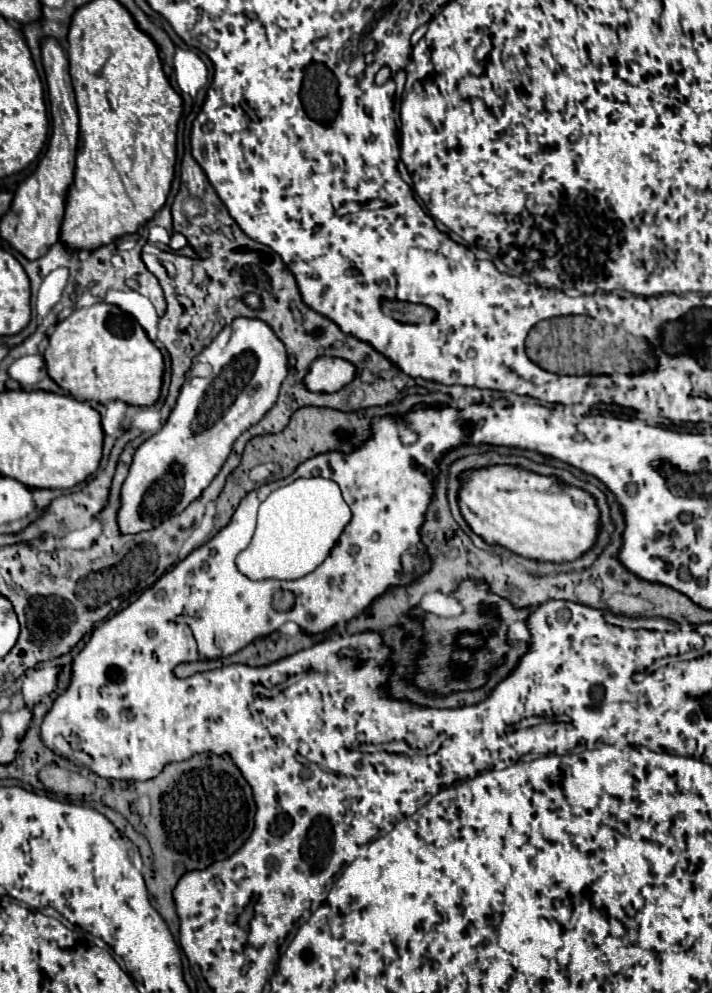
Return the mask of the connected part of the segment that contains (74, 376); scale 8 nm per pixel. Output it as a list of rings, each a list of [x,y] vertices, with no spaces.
[[[98,302],[90,308],[76,308],[54,326],[42,356],[48,376],[78,400],[102,404],[122,400],[132,406],[150,406],[160,396],[162,354],[142,332],[142,326],[118,306]]]

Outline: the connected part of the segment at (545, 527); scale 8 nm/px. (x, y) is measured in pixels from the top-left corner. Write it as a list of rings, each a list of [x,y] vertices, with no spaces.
[[[492,466],[462,474],[460,510],[470,528],[488,544],[504,546],[520,556],[544,562],[570,562],[594,546],[598,534],[598,508],[594,498],[578,488],[568,488],[556,478],[538,476],[514,466]]]

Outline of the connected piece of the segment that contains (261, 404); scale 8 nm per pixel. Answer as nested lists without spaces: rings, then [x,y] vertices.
[[[236,318],[194,360],[212,364],[212,374],[208,378],[190,378],[184,382],[176,406],[172,408],[162,430],[138,446],[128,478],[124,480],[120,492],[118,528],[122,534],[138,534],[150,530],[170,516],[180,514],[190,502],[194,502],[220,472],[234,440],[246,428],[260,422],[262,416],[274,406],[280,384],[288,374],[288,356],[284,344],[276,338],[268,324],[250,318]]]

